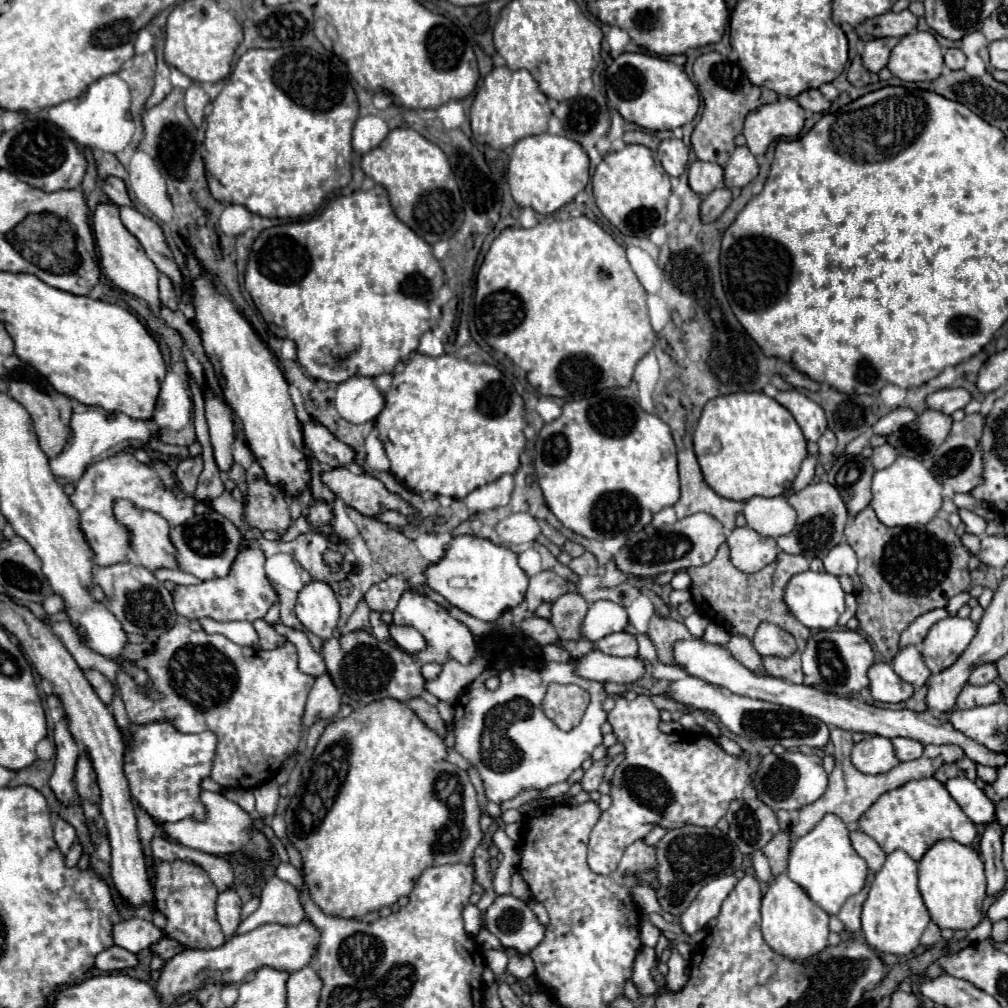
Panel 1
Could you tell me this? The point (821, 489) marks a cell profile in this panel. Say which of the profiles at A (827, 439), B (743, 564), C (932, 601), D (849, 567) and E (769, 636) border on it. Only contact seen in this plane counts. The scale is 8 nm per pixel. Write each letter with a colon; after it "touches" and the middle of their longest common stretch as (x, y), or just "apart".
A: apart
B: touches (776, 544)
C: touches (844, 529)
D: touches (833, 547)
E: apart

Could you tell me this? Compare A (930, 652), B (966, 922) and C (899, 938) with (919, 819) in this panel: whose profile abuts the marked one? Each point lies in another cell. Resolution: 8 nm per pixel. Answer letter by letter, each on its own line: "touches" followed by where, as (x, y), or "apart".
A: apart
B: touches (945, 839)
C: touches (903, 851)

